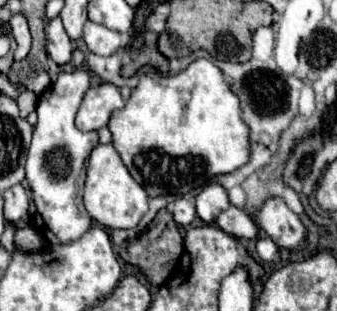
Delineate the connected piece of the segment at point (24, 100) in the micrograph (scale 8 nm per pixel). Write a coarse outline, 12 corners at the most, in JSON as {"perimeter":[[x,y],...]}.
{"perimeter":[[22,90],[18,96],[20,116],[26,118],[38,102],[34,92]]}

